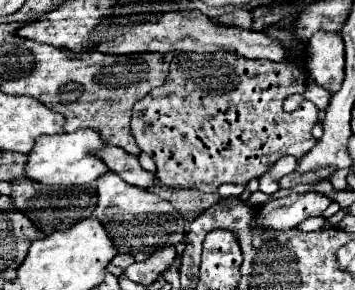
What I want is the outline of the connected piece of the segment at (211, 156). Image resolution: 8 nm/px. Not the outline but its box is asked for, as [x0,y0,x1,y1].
[132,26,318,192]

